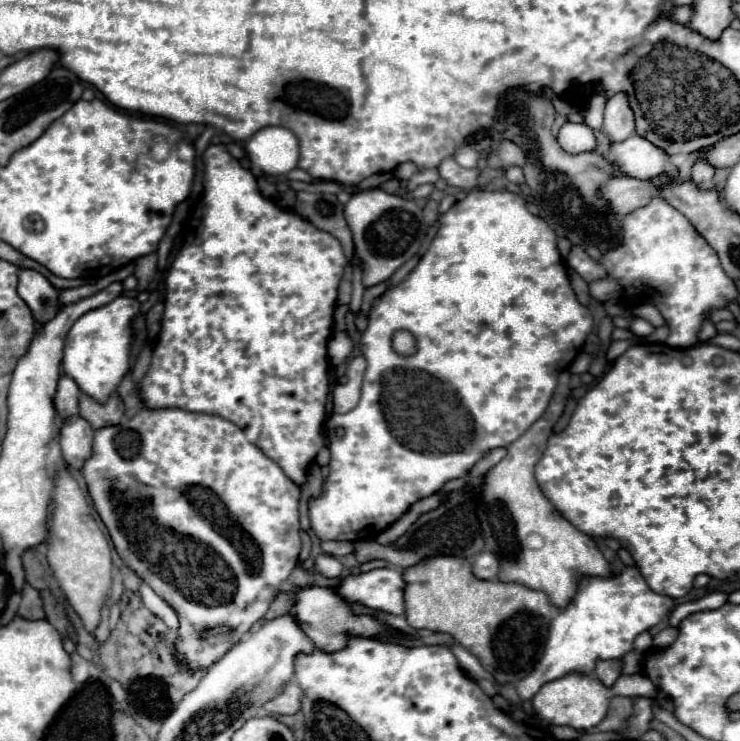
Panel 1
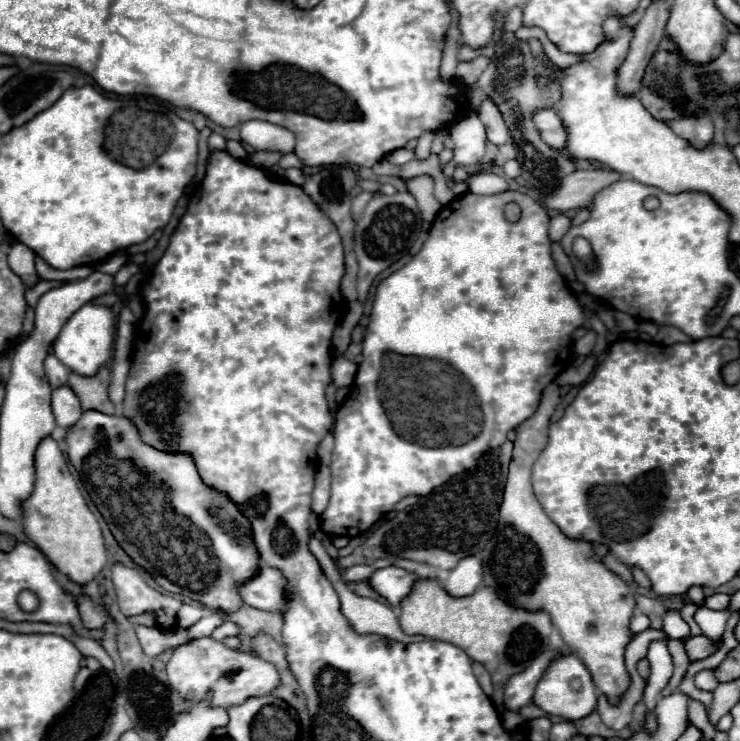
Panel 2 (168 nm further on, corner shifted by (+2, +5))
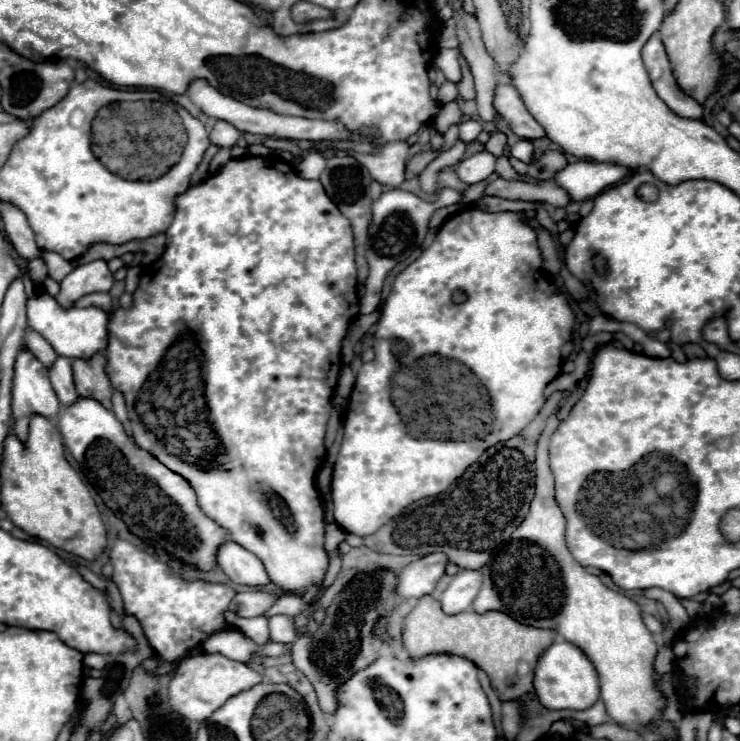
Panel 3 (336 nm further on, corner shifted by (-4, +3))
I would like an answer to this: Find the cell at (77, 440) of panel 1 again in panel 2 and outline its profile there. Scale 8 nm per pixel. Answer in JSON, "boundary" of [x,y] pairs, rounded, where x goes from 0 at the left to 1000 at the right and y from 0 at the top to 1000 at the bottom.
{"boundary":[[[78,521],[70,526],[70,556],[76,561],[76,572],[84,578],[95,578],[111,561],[108,540],[100,534],[95,521]]]}

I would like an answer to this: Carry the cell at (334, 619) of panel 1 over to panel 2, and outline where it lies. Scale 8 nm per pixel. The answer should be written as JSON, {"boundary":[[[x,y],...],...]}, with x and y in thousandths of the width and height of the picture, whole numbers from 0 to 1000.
{"boundary":[[[351,761],[346,777],[332,783],[332,788],[327,788],[322,794],[322,802],[327,804],[327,810],[332,815],[338,815],[343,821],[381,826],[384,810],[386,810],[384,788],[386,788],[386,783],[376,769],[370,769],[359,761]]]}

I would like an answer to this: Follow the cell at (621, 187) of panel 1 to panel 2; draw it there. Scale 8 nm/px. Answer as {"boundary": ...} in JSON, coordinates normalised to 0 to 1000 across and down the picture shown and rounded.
{"boundary":[[[778,229],[757,243],[751,259],[735,262],[732,267],[738,281],[751,281],[757,286],[797,281],[803,262],[832,243],[838,243],[838,235],[827,229]]]}

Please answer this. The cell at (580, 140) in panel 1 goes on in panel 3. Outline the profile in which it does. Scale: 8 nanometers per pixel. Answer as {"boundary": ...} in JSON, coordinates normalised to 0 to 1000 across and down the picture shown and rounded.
{"boundary":[[[684,111],[673,113],[668,140],[670,140],[673,154],[678,159],[684,159],[684,165],[689,167],[695,181],[700,181],[703,186],[727,189],[727,186],[738,184],[735,173],[724,165],[724,159],[719,159],[719,154],[714,151],[708,135],[703,132],[703,127],[697,124],[695,116],[689,116]]]}

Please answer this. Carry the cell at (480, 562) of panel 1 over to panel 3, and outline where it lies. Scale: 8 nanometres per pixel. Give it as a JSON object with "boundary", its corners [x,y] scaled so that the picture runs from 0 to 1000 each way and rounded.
{"boundary":[[[624,769],[611,777],[608,791],[597,799],[595,815],[603,829],[619,829],[638,818],[646,796],[651,791],[651,772],[649,769]]]}

